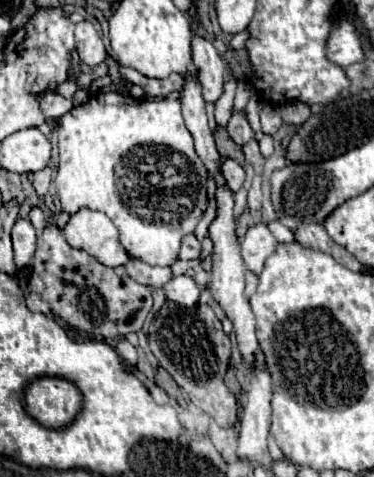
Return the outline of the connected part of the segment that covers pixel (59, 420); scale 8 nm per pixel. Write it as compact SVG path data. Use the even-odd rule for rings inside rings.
M41 377L27 387L25 409L43 427L61 429L69 425L81 409L81 393L67 379Z

